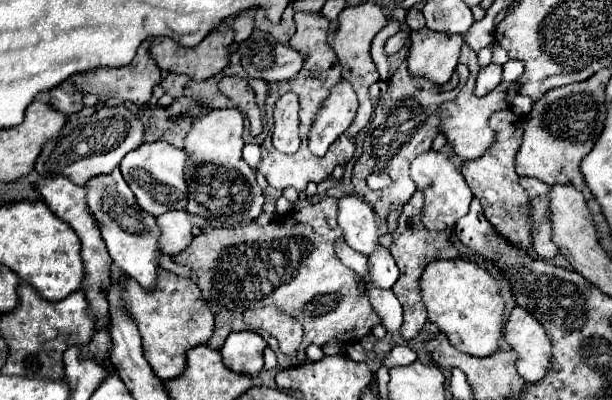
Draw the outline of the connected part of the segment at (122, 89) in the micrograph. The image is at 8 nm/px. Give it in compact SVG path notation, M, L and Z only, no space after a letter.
M141 43L141 47L137 49L137 55L133 57L133 61L117 71L91 71L91 73L83 73L83 75L73 75L71 83L77 87L77 91L81 93L93 93L97 95L99 101L115 97L119 101L129 101L135 105L147 105L151 99L151 91L155 85L161 83L161 71L157 69L157 65L153 63L153 59L149 59L149 49L145 47L145 43Z

